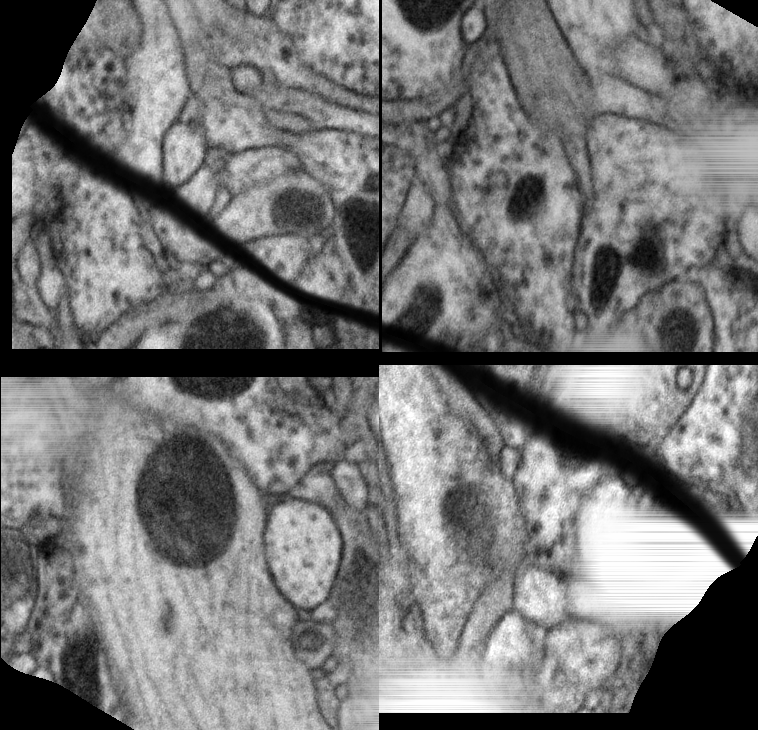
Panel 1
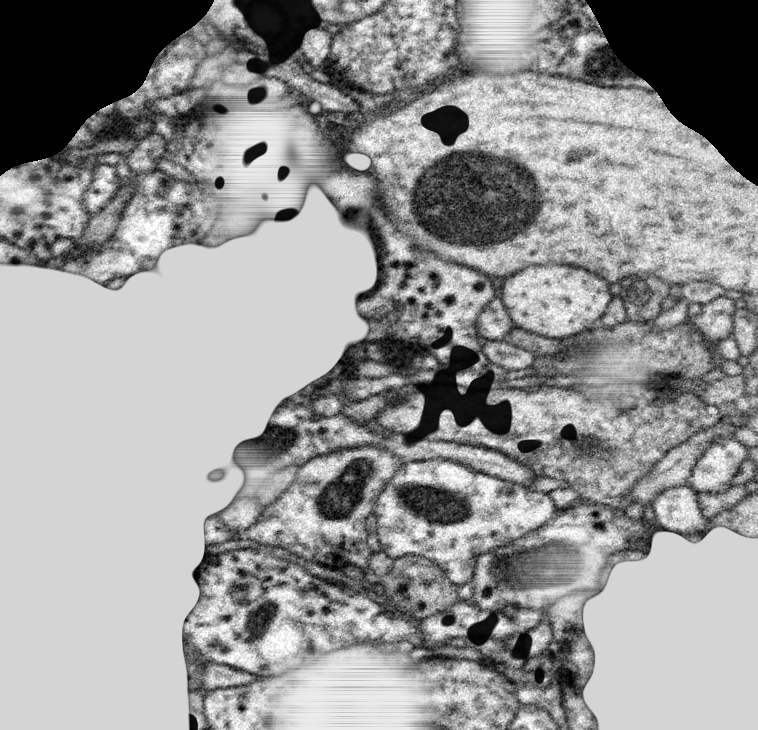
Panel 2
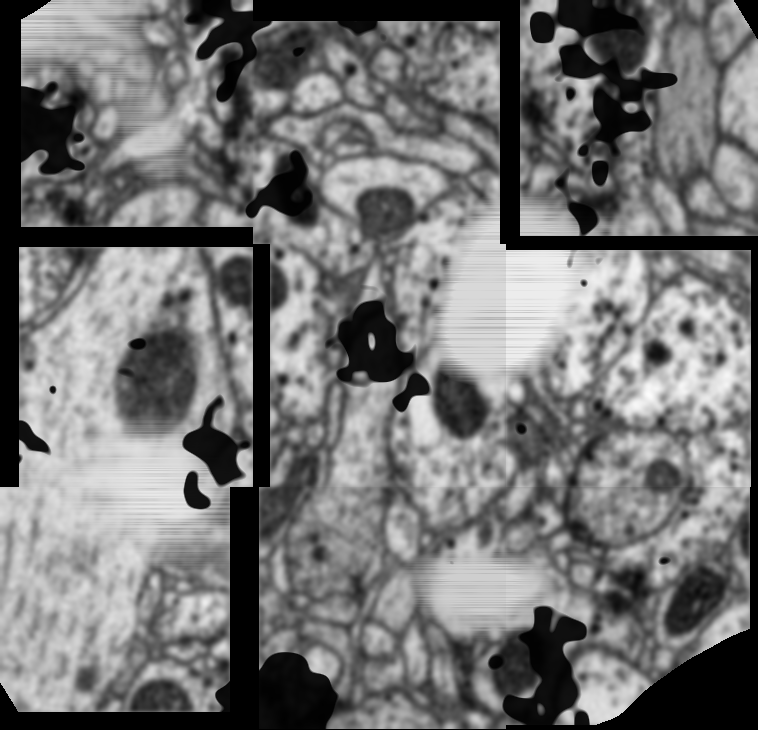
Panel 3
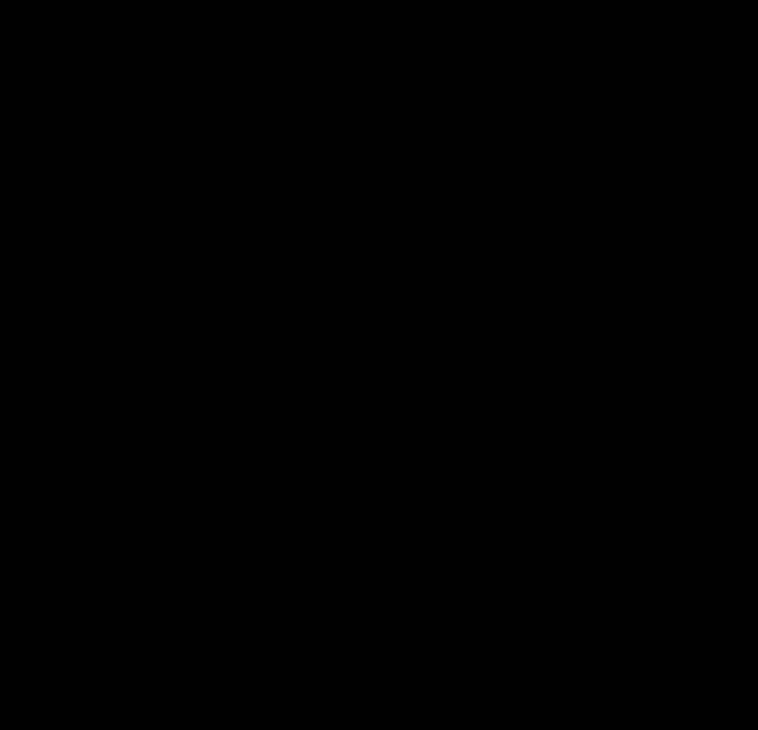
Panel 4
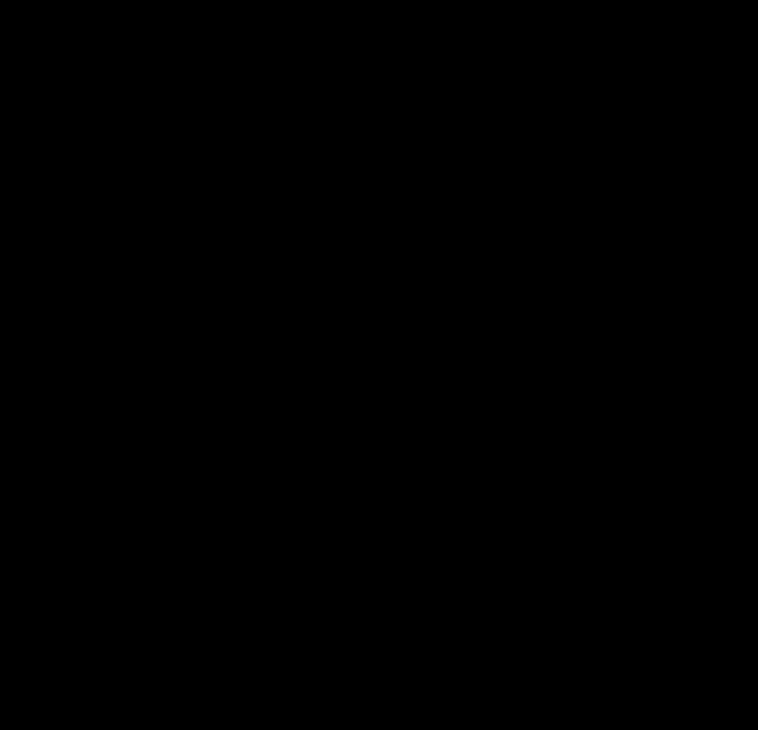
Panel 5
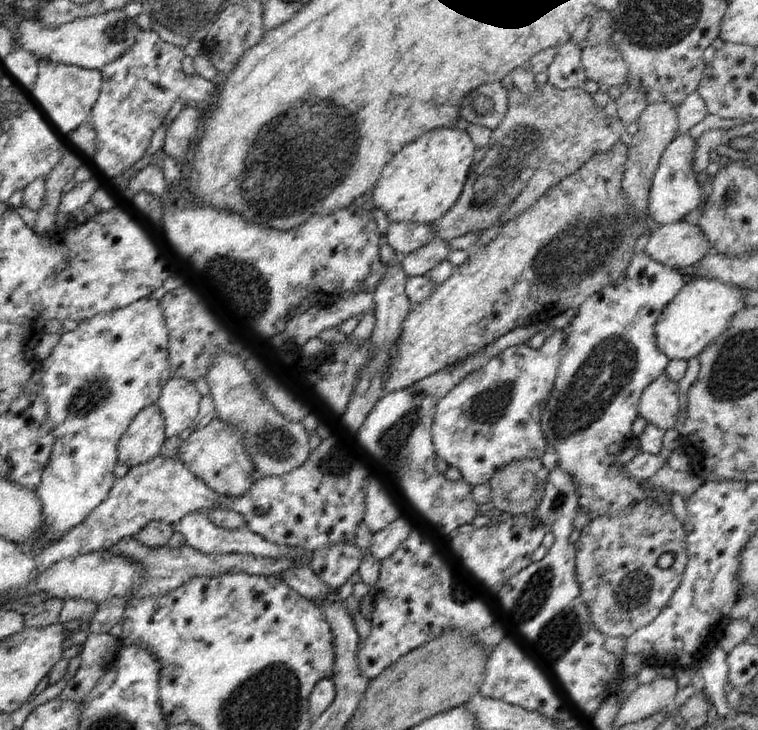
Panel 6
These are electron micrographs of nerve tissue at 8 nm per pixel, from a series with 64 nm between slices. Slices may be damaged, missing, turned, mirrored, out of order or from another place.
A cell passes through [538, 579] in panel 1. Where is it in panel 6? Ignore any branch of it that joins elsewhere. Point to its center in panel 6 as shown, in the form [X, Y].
[681, 245]

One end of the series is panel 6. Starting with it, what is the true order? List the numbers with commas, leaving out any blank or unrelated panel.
6, 1, 2, 3

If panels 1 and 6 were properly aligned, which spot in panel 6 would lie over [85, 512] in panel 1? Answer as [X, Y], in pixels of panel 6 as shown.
[220, 95]

